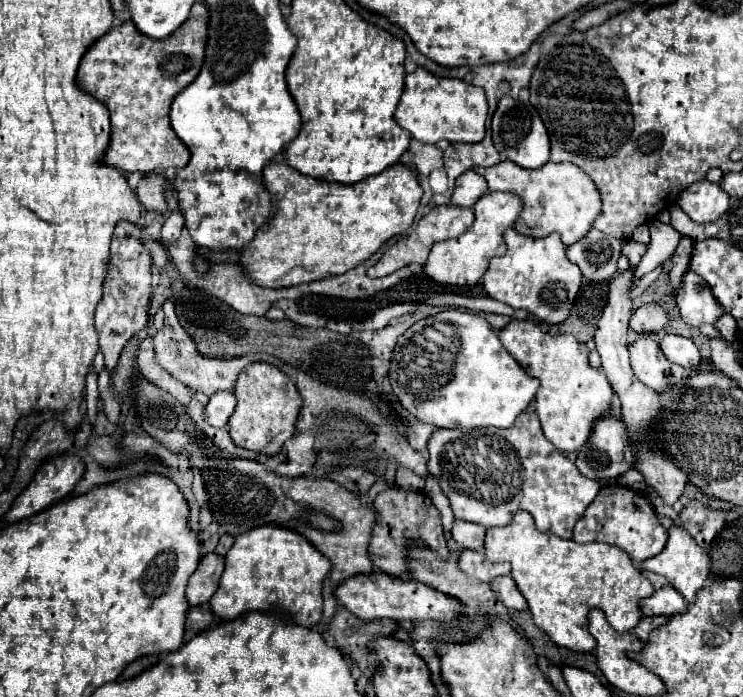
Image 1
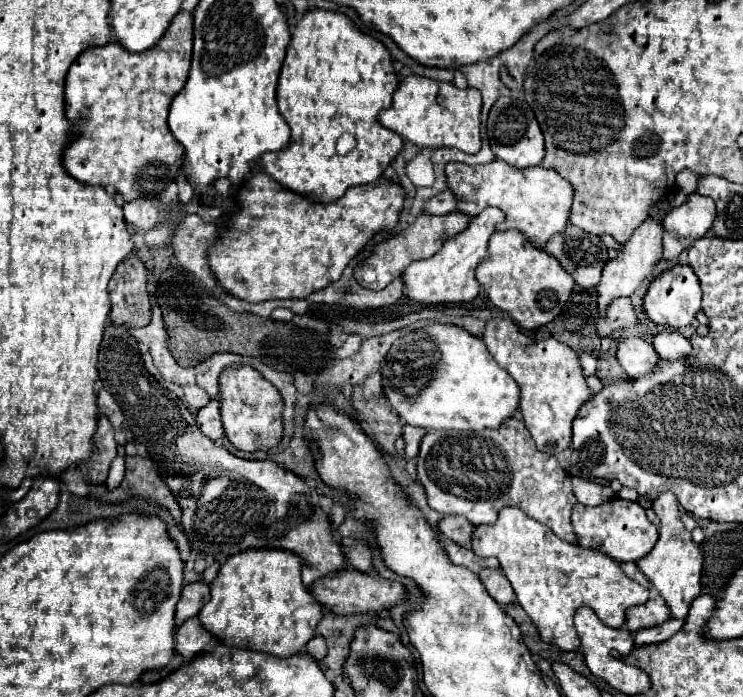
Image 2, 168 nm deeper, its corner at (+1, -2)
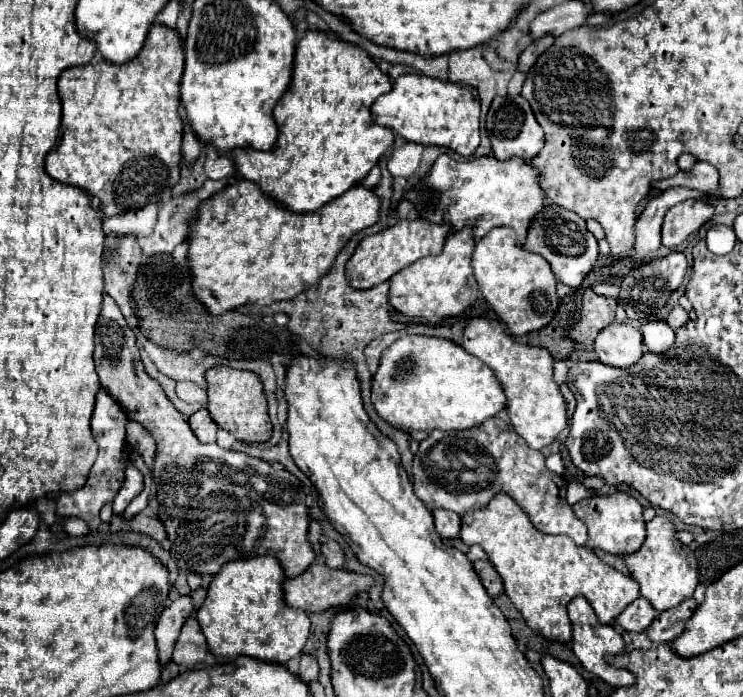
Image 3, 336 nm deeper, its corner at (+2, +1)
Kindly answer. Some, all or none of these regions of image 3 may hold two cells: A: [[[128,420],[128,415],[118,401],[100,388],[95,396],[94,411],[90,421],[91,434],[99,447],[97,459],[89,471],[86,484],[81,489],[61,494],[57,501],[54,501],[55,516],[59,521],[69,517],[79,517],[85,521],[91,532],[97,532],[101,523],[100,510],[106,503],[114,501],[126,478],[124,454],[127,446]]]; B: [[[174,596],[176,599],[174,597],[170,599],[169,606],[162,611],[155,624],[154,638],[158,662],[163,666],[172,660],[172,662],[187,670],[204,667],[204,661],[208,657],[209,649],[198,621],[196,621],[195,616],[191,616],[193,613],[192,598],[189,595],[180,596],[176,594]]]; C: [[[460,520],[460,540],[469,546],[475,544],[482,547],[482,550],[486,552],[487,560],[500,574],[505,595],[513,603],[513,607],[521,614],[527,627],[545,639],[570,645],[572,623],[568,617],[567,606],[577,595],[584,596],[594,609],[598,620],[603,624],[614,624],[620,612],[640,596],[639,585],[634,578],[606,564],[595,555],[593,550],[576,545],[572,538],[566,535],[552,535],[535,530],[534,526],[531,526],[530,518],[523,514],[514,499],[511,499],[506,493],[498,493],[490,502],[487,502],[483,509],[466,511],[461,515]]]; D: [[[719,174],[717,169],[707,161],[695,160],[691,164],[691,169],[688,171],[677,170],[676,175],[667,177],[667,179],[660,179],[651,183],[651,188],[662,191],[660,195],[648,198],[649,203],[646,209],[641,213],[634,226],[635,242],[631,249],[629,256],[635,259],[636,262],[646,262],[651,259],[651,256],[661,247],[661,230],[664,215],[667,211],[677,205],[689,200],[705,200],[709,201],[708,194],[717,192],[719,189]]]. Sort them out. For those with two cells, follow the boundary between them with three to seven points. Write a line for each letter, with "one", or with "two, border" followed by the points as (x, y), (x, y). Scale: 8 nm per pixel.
A: one
B: two, border (190, 615), (178, 632), (170, 655), (171, 659)
C: one
D: two, border (662, 191), (671, 186), (679, 185), (695, 188), (707, 194)

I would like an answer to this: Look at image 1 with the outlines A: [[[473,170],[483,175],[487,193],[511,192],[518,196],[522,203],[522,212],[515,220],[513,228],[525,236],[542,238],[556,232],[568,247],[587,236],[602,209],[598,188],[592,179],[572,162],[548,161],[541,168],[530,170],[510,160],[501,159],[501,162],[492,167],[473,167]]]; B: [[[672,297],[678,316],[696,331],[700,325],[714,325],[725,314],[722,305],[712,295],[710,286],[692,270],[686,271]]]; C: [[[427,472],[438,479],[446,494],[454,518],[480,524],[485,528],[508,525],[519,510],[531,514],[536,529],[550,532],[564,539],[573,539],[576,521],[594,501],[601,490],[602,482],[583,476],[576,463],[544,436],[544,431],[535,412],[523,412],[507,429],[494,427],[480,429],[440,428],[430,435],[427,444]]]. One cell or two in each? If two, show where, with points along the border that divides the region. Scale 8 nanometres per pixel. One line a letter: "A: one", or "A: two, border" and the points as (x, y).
A: one
B: one
C: one

